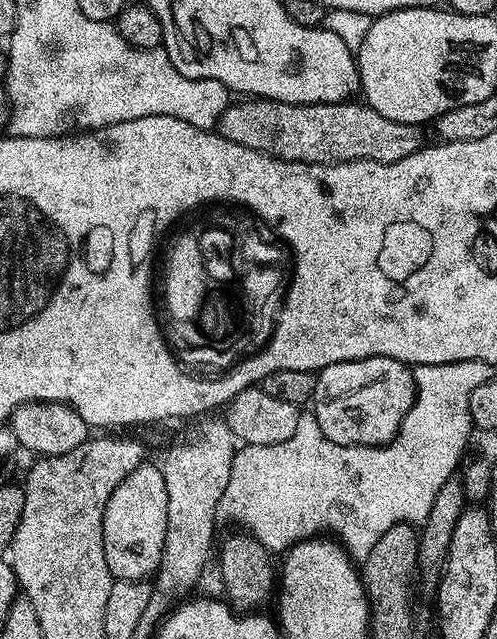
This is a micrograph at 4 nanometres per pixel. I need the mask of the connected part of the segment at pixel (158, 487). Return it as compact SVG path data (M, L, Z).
M144 462L128 478L124 478L116 490L112 490L112 498L108 498L108 506L104 506L104 558L108 558L108 570L115 580L145 581L153 577L162 562L164 534L168 526L168 489L164 487L164 474L157 463Z

